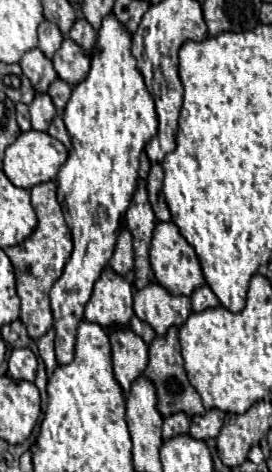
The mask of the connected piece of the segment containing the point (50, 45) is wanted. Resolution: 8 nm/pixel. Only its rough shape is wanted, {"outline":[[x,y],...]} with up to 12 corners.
{"outline":[[56,23],[38,25],[38,47],[52,57],[64,35]]}

